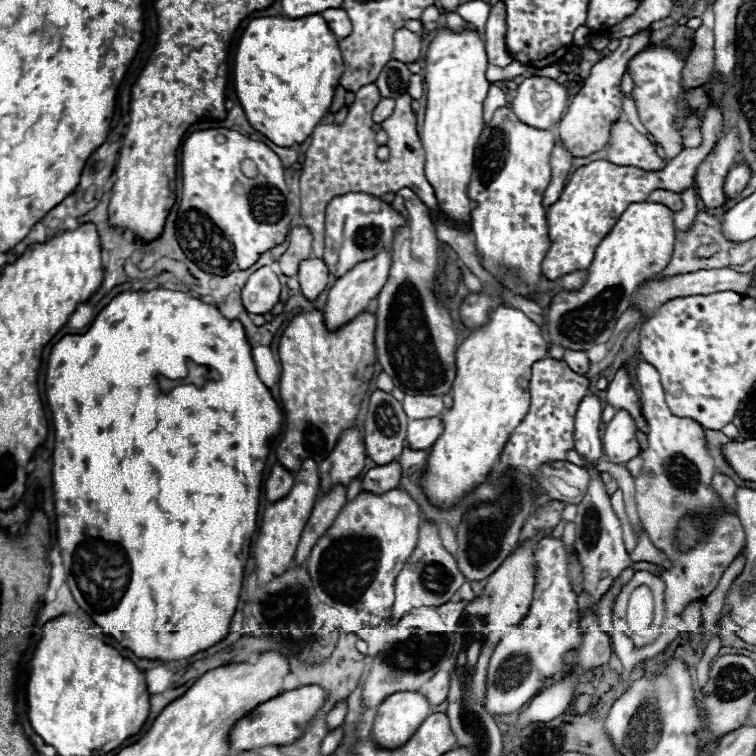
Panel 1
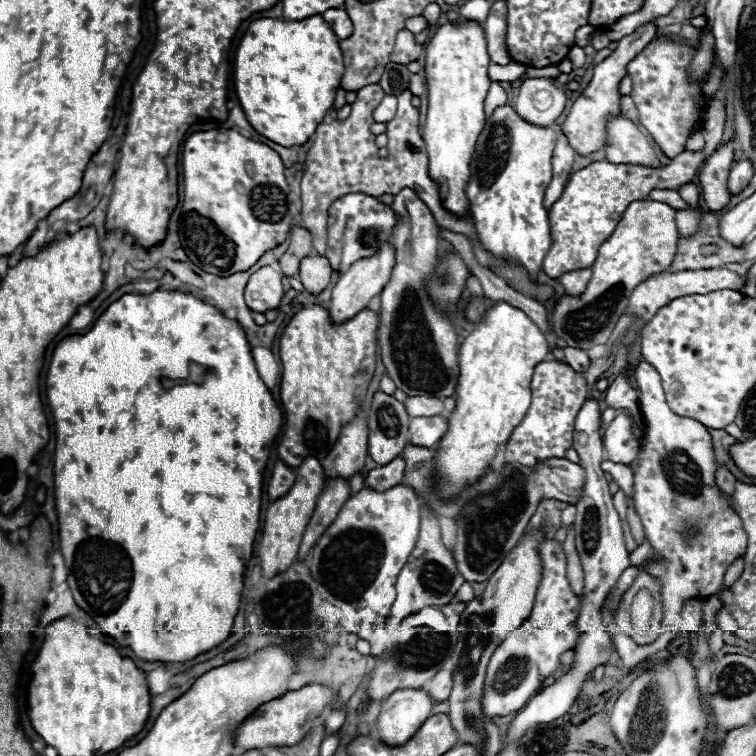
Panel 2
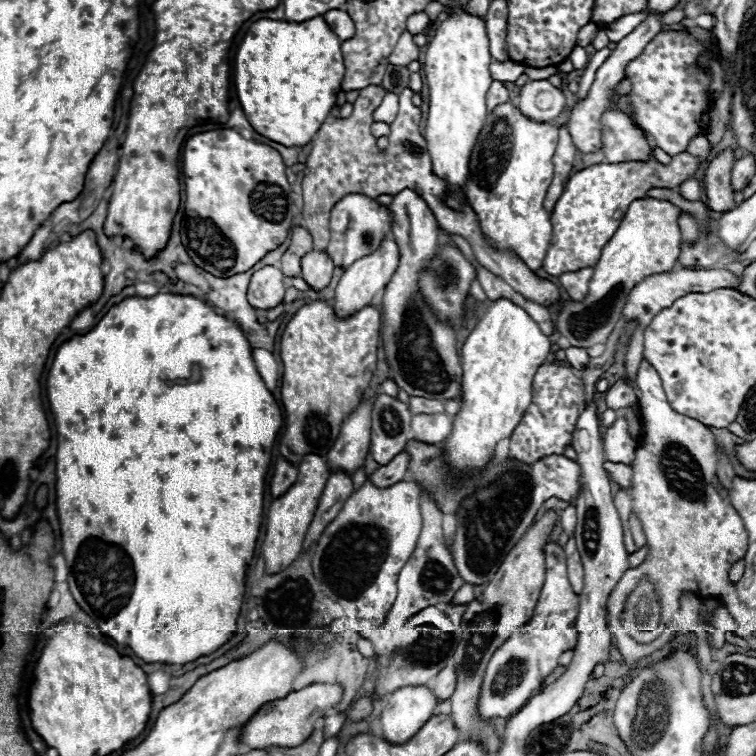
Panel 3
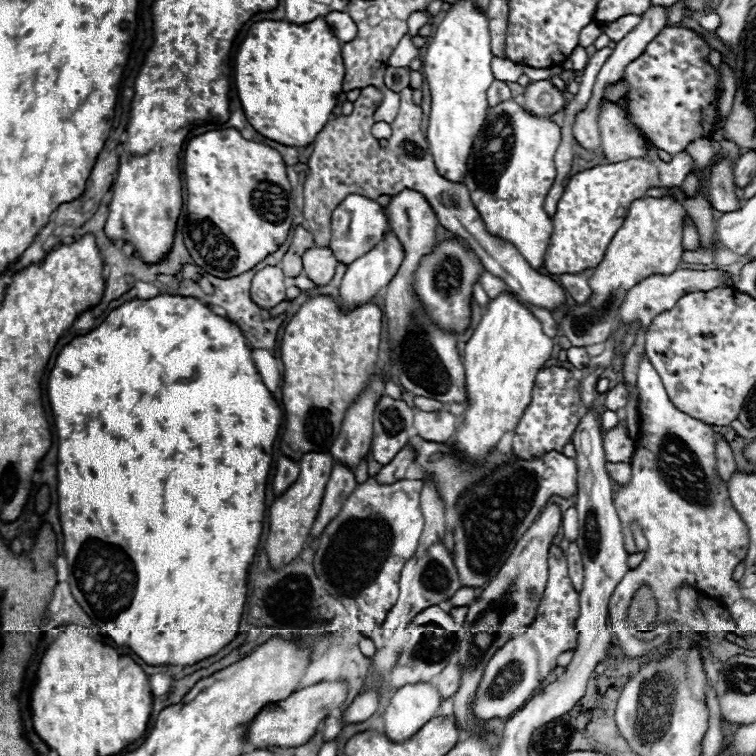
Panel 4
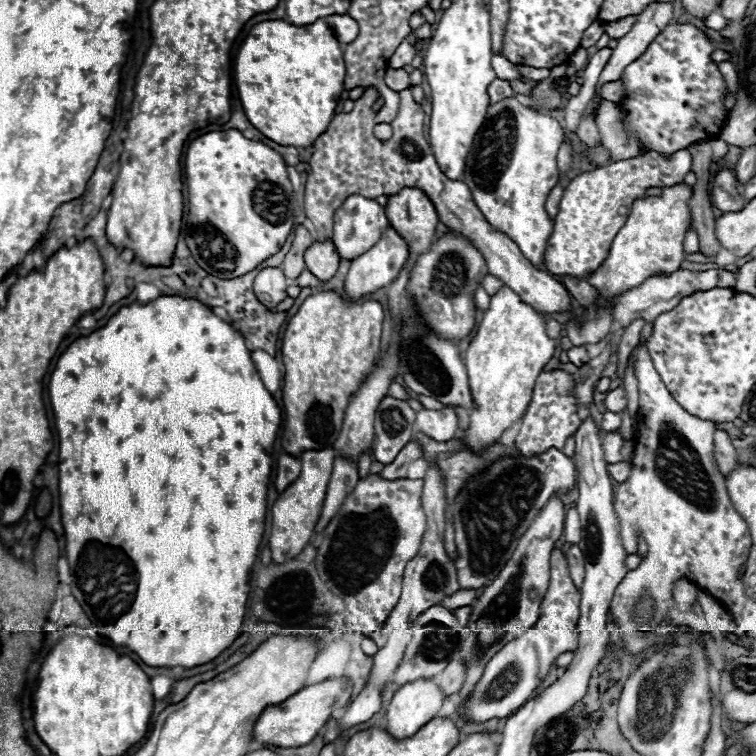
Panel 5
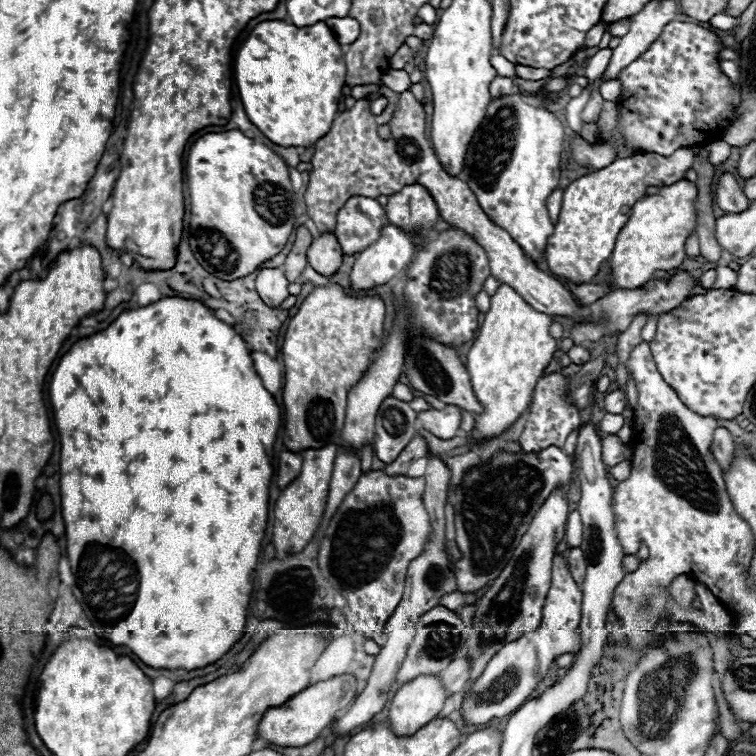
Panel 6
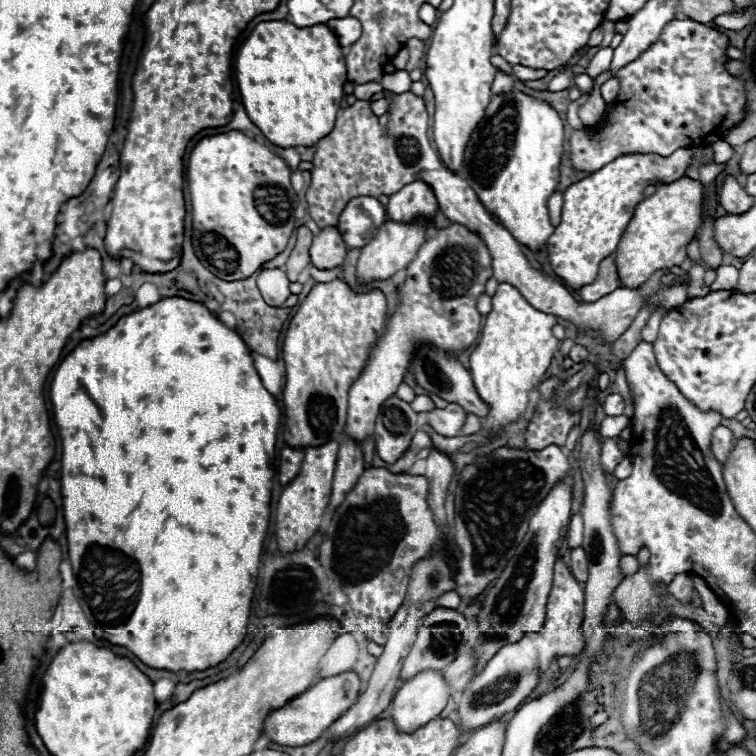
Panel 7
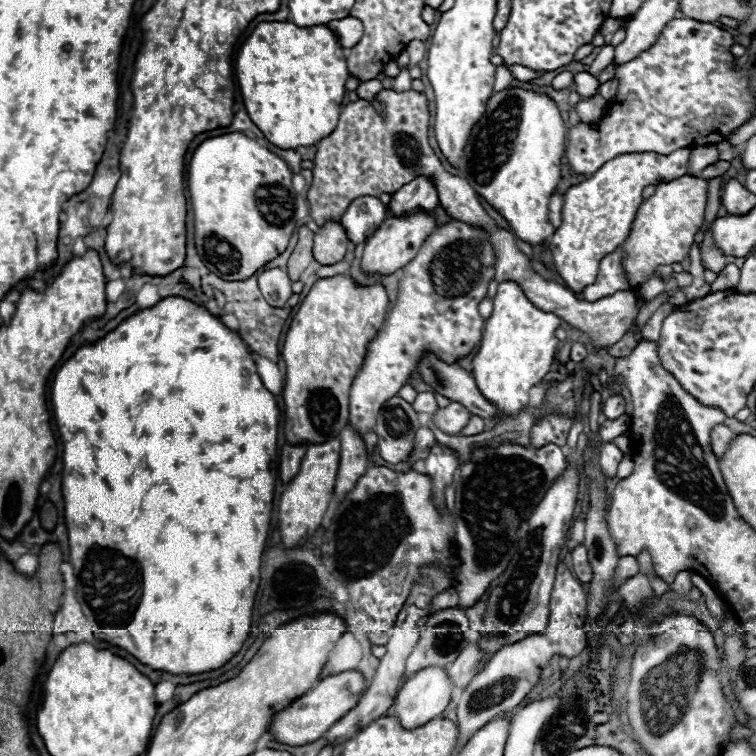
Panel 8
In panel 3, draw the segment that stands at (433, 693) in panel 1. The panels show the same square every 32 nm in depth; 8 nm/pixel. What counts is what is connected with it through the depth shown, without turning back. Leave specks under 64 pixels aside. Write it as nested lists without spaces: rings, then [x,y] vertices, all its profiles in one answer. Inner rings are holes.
[[[444,668],[440,670],[440,674],[436,674],[436,678],[432,678],[428,684],[426,684],[438,700],[448,700],[454,692],[454,686],[456,686],[456,672],[454,668]]]

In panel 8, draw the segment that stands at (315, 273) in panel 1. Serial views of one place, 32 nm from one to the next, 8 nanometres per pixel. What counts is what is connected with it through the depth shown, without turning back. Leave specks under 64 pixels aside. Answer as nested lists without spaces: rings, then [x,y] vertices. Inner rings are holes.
[[[328,222],[314,236],[312,256],[318,264],[324,264],[324,266],[338,264],[346,256],[346,246],[348,246],[348,240],[340,222]]]

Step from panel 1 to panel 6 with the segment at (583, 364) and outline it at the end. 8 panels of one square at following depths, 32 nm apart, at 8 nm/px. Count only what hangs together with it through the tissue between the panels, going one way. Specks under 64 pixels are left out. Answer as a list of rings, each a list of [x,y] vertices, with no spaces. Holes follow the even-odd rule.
[[[572,346],[572,348],[568,350],[568,356],[570,356],[572,364],[578,364],[578,366],[590,360],[590,354],[588,354],[588,350],[586,350],[586,348],[582,348],[582,346]]]

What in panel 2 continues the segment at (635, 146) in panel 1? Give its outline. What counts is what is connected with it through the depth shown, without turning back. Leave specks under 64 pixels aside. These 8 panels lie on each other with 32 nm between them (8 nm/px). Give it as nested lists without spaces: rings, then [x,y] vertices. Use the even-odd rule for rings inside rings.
[[[616,116],[608,120],[606,160],[612,164],[640,164],[648,168],[662,166],[650,138],[644,136],[624,116]]]

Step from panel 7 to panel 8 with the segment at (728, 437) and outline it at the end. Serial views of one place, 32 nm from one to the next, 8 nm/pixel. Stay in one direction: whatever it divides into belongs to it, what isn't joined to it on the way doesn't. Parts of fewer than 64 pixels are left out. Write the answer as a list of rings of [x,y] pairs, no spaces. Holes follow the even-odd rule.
[[[724,424],[712,428],[712,452],[714,452],[718,458],[722,458],[724,452],[728,450],[732,436],[734,436],[732,430],[730,430],[728,426],[724,426]]]

